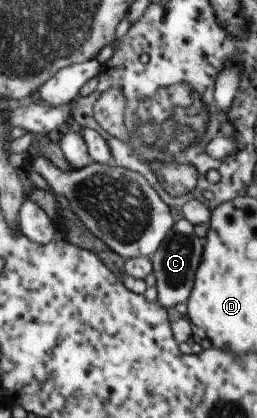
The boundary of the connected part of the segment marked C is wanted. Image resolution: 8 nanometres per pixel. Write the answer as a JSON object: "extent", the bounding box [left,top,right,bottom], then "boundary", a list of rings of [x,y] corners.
{"extent":[150,217,205,309],"boundary":[[[183,217],[174,222],[166,239],[160,243],[160,247],[150,257],[152,272],[156,277],[157,302],[162,307],[167,309],[178,303],[189,301],[188,297],[191,297],[193,286],[196,283],[194,275],[197,275],[196,269],[198,269],[198,265],[201,265],[202,247],[205,245],[202,243],[202,239],[194,233],[192,223]]]}

